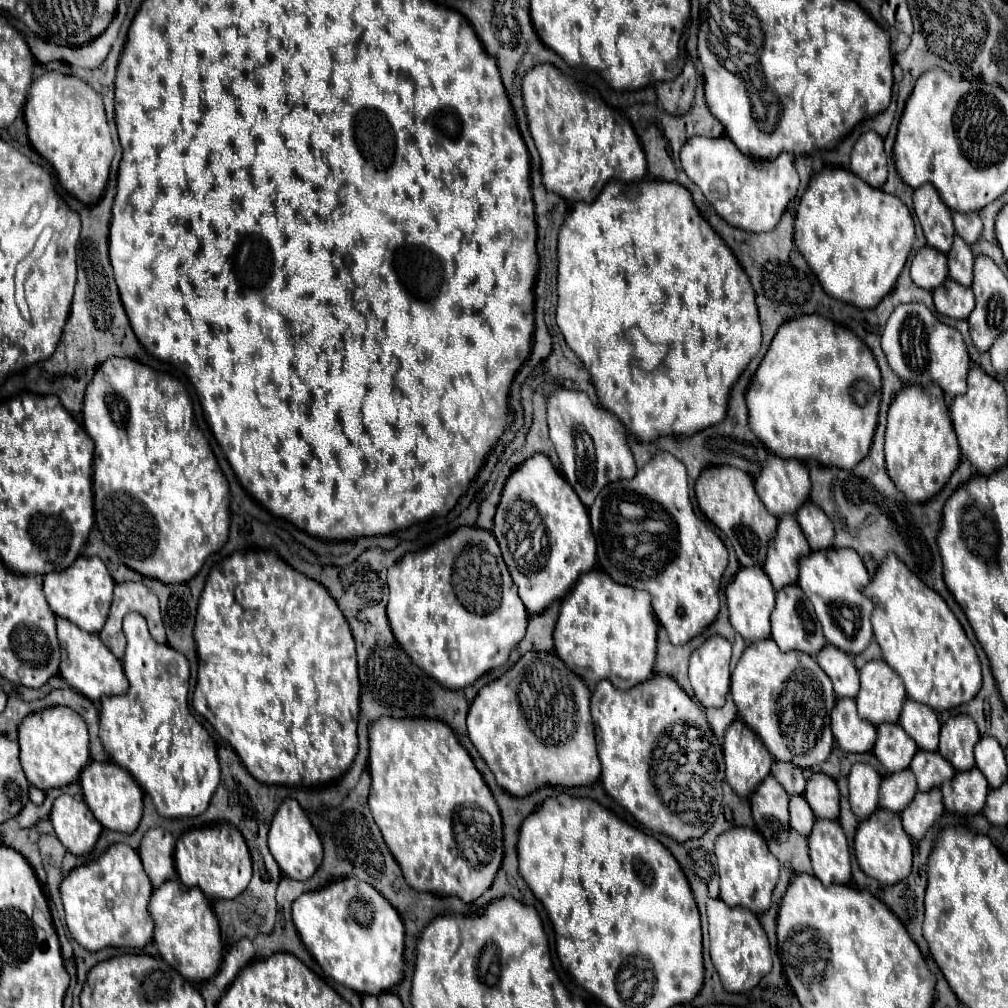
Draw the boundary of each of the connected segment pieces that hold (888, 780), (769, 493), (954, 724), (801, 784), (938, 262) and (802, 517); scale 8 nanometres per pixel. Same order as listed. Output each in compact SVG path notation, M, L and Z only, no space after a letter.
M909 768L883 778L879 788L879 806L891 812L901 812L917 792L917 782Z
M771 454L755 478L755 490L773 516L795 514L809 498L811 482L807 466L795 458Z
M967 714L951 716L941 726L941 742L939 742L939 754L949 760L955 770L971 770L975 766L973 748L979 740L979 730L973 718Z
M775 762L775 778L779 778L781 786L787 794L803 794L805 792L805 776L801 768L791 762Z
M923 246L911 262L911 278L925 290L941 286L947 278L947 256L931 246Z
M805 502L805 506L801 506L801 510L797 512L797 522L799 522L811 550L825 550L831 546L833 524L829 522L829 518L825 516L821 506L817 506L813 502Z

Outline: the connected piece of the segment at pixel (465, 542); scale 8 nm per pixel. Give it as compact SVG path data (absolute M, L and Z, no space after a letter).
M479 526L457 528L431 550L407 552L387 570L387 584L387 618L397 642L413 664L431 678L437 678L445 688L463 690L487 670L503 666L511 650L525 636L525 622L529 620L527 608L517 594L517 586L511 580L495 536Z

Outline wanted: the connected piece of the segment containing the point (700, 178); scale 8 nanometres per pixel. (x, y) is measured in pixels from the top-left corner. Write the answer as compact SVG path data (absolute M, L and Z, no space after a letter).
M693 136L681 148L681 166L691 182L695 182L717 214L735 228L747 232L769 232L779 222L787 204L795 198L799 176L793 164L793 154L779 154L775 160L761 160L741 154L727 138Z

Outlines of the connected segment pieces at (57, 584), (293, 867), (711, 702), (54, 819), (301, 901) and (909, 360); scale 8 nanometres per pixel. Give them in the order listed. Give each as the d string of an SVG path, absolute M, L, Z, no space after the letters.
M79 556L77 562L73 562L73 566L69 566L67 570L57 574L45 574L43 594L57 616L71 620L81 630L99 632L109 614L109 606L113 600L113 586L115 582L99 558Z
M285 798L285 802L281 802L281 806L277 808L271 828L269 828L269 850L271 850L273 858L277 860L281 872L295 880L311 878L313 872L317 870L317 866L321 864L321 858L323 858L321 840L319 840L315 828L311 826L305 810L299 806L299 802L295 798Z
M723 636L707 638L689 658L689 680L705 708L719 708L729 694L731 644Z
M63 794L55 800L49 820L59 842L75 856L91 852L103 830L87 804L69 794Z
M347 876L341 880L329 882L321 890L303 894L301 898L297 898L297 902L293 902L293 922L297 926L297 932L303 944L313 954L313 958L319 962L325 976L333 978L335 982L359 994L379 994L379 992L395 988L401 982L405 928L403 928L403 922L397 910L391 906L391 902L371 884L361 882L355 876Z
M913 302L897 306L883 330L881 346L889 360L889 366L905 384L925 386L929 382L935 382L951 398L957 394L965 394L965 378L971 360L963 336L955 328L939 322L937 316L923 304Z

